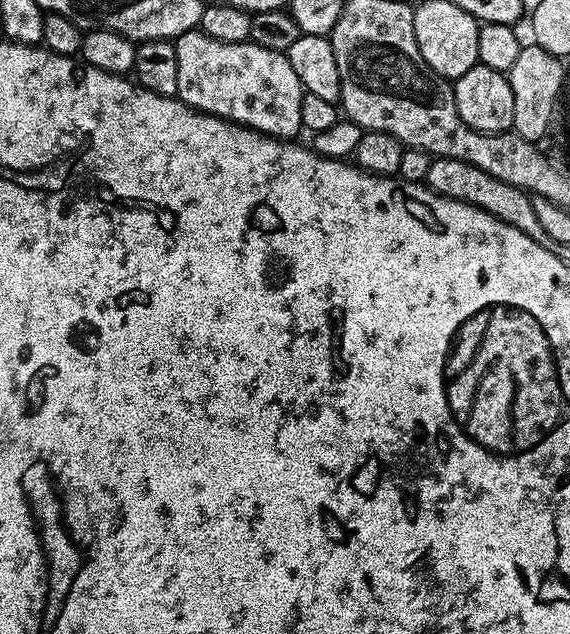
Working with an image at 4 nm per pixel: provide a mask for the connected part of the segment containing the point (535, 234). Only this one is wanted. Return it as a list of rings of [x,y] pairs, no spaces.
[[[454,158],[433,159],[426,183],[439,196],[478,206],[490,213],[495,220],[501,220],[522,230],[522,234],[530,238],[541,242],[548,240],[545,230],[542,230],[542,225],[538,222],[537,215],[534,214],[532,196],[521,188],[515,188],[506,182],[498,182],[498,178],[490,178],[486,170],[478,170],[478,166],[470,166],[470,162],[458,162]]]

